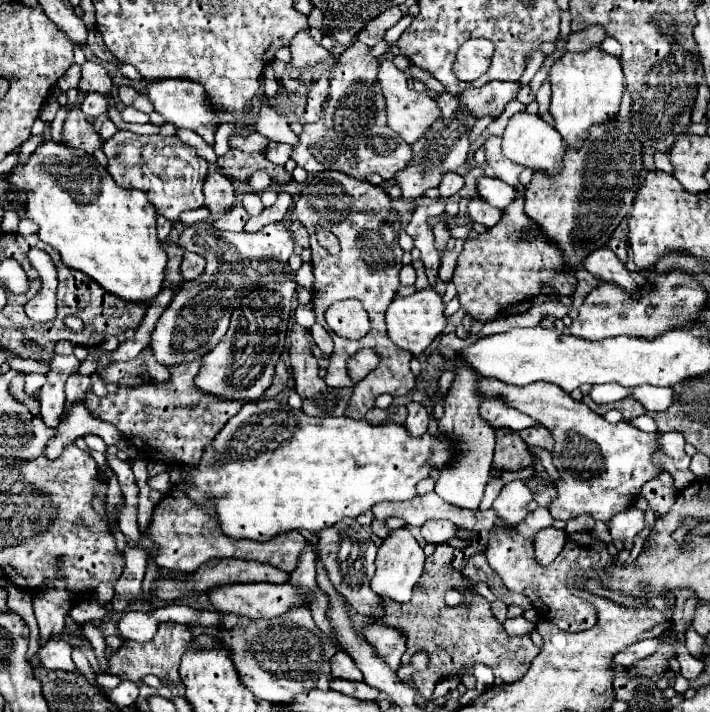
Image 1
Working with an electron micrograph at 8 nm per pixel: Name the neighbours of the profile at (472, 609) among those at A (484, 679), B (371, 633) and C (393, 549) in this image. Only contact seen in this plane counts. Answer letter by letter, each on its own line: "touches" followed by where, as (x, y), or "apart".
A: touches (486, 665)
B: touches (403, 634)
C: touches (412, 590)

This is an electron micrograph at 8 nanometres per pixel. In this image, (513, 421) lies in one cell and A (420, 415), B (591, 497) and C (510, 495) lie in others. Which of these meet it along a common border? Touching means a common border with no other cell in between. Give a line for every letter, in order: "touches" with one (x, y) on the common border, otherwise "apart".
A: apart
B: touches (508, 406)
C: apart

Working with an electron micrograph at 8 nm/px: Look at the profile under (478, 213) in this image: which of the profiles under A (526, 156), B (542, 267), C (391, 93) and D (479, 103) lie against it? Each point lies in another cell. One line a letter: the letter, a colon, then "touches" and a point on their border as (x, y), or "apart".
A: apart
B: touches (499, 222)
C: apart
D: apart

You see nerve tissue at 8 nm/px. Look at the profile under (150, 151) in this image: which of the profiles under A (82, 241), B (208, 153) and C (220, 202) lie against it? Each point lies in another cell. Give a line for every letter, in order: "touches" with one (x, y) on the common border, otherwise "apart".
A: touches (132, 188)
B: touches (194, 149)
C: touches (203, 183)

